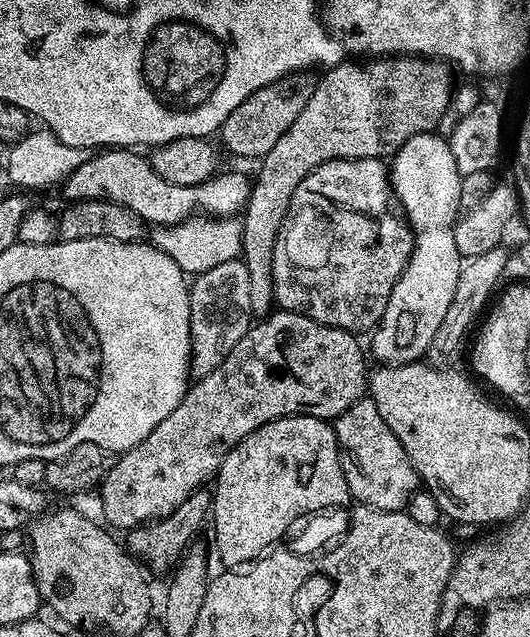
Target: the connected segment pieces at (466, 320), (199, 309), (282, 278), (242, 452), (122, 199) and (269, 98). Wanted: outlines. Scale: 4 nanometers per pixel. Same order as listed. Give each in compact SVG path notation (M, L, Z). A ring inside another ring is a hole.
M503 247L486 250L486 254L471 257L461 267L458 274L458 286L454 290L454 298L450 302L450 310L446 310L446 318L442 318L442 326L438 326L438 334L434 334L434 342L430 342L426 353L427 363L431 364L433 368L452 370L459 365L456 363L459 362L460 355L463 352L465 355L466 352L466 344L463 344L460 339L467 334L468 327L472 323L474 323L473 325L477 323L478 317L485 311L486 305L493 299L494 293L497 291L496 283L504 276L504 267L509 257L509 253L504 251Z
M243 259L219 263L191 281L188 290L190 306L190 338L192 339L193 377L199 378L218 370L226 362L226 354L234 350L242 334L252 327L254 317L250 310L250 270L246 270Z
M358 158L357 160L331 160L318 166L302 182L298 182L298 190L290 198L290 210L286 210L286 218L282 222L282 230L278 234L278 242L274 246L274 290L276 291L276 304L285 312L302 314L319 324L331 328L341 328L353 334L367 333L375 329L380 323L382 314L386 314L386 302L390 302L390 290L394 290L394 282L402 274L406 262L414 246L413 230L404 217L404 207L400 204L395 190L392 188L390 168L383 159Z
M283 416L246 434L246 438L242 438L242 442L235 444L230 454L226 454L220 471L214 477L215 484L210 528L212 524L216 531L216 552L221 562L232 570L251 565L273 546L279 545L276 543L285 539L287 528L294 518L311 511L344 508L350 500L340 448L336 445L336 429L329 421L313 416Z
M108 148L89 155L88 160L82 162L62 184L65 201L75 202L78 200L109 200L118 202L134 214L144 219L145 225L172 225L182 223L184 220L203 214L208 218L236 218L243 213L244 207L248 205L248 195L252 189L249 177L244 177L240 172L224 172L212 177L211 180L202 182L198 186L174 186L166 182L166 178L154 170L151 159L147 155L139 156L139 151L127 148Z
M305 70L289 73L270 86L260 87L226 118L218 133L219 139L222 138L223 144L240 158L263 159L278 139L282 138L282 134L290 128L291 123L298 118L314 94L318 80L319 77L313 71Z

